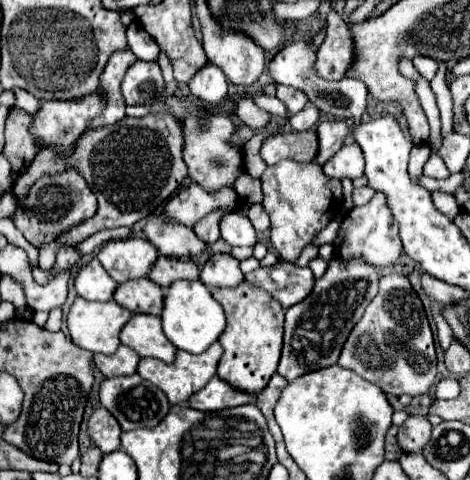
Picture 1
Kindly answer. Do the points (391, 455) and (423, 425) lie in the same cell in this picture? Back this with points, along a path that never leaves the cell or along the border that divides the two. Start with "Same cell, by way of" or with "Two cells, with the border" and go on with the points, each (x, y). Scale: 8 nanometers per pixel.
Two cells, with the border (399, 427), (399, 431), (397, 434), (397, 442), (400, 446), (400, 449), (403, 452)

